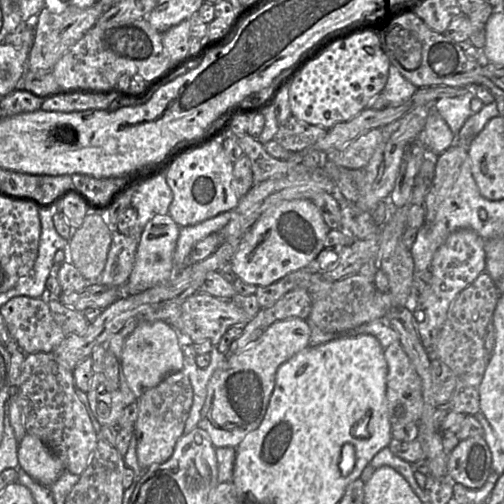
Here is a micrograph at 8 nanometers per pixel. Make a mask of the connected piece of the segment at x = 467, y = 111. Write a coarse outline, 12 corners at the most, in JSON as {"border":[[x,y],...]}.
{"border":[[474,91],[445,97],[434,108],[452,131],[454,143],[474,114]]}

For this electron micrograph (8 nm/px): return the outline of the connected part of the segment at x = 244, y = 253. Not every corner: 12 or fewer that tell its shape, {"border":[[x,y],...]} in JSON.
{"border":[[311,200],[283,201],[242,236],[238,278],[269,286],[305,268],[329,228]]}

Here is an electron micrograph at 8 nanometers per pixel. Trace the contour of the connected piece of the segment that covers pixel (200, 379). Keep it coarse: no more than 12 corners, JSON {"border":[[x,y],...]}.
{"border":[[183,344],[183,371],[193,389],[193,403],[184,428],[198,427],[208,383],[225,354],[213,346],[210,364],[199,368],[191,344]]}

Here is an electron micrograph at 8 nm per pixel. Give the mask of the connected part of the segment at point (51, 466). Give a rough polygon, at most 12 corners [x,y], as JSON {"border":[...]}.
{"border":[[33,434],[19,442],[19,467],[44,486],[66,471]]}

